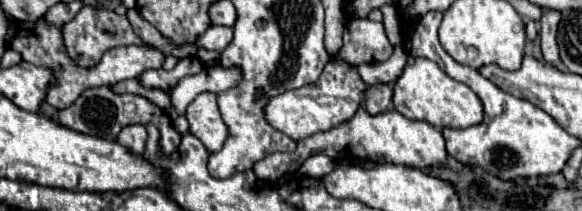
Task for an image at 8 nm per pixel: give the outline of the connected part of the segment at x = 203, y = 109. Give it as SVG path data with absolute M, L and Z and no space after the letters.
M199 94L199 98L189 104L185 116L189 120L189 132L197 136L207 150L217 152L223 146L227 138L227 126L219 114L215 94Z

